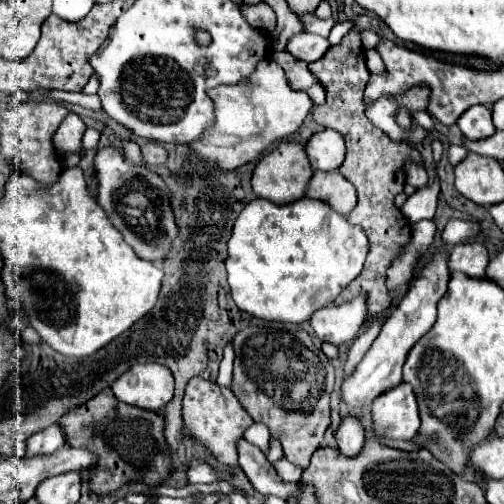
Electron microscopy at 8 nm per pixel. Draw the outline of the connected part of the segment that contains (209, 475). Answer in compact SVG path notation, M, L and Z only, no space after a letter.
M196 459L190 461L186 477L188 477L188 483L218 483L220 481L220 477L212 465L200 463Z

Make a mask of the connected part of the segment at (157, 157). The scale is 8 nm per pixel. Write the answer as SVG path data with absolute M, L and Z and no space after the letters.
M156 141L144 143L142 145L142 155L144 155L146 163L150 163L150 165L162 165L168 159L168 151L160 143L156 143Z

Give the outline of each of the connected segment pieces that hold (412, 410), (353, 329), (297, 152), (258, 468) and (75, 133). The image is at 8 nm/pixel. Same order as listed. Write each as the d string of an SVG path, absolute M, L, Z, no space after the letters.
M408 383L378 395L372 403L372 429L378 439L408 441L420 427L418 405L414 391Z
M356 297L350 303L344 305L328 305L324 309L318 309L310 317L310 325L320 341L342 345L356 337L360 325L366 319L366 305L364 297Z
M280 143L274 151L264 155L252 175L252 189L256 197L268 199L272 203L292 203L304 197L306 185L312 177L312 169L308 157L304 153L304 145L300 143Z
M244 439L238 445L238 463L254 489L262 495L276 495L280 499L288 499L298 491L296 483L284 483L276 469L268 463L264 451Z
M70 113L54 133L54 147L58 153L80 153L82 151L82 135L86 131L86 123Z

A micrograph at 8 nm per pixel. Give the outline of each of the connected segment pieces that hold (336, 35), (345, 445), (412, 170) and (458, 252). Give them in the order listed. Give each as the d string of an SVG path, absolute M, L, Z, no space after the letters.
M338 21L338 23L332 27L332 31L330 31L330 37L328 37L330 45L336 45L350 29L352 29L352 21Z
M346 415L346 417L342 417L342 421L340 421L334 437L336 437L338 449L344 455L348 455L348 457L352 455L354 457L356 453L360 453L360 449L364 445L364 427L358 421L358 417Z
M408 165L408 183L414 185L414 187L424 187L428 181L428 175L424 171L424 167L420 165Z
M460 243L452 249L448 269L450 273L466 273L468 277L484 277L488 265L488 251L480 243Z

